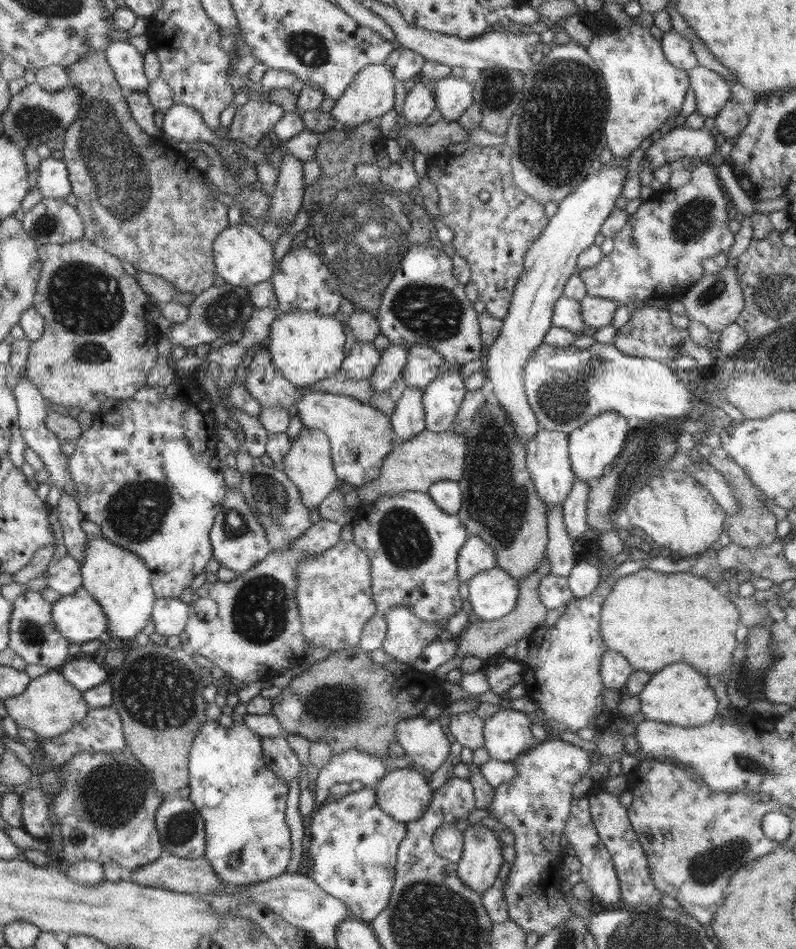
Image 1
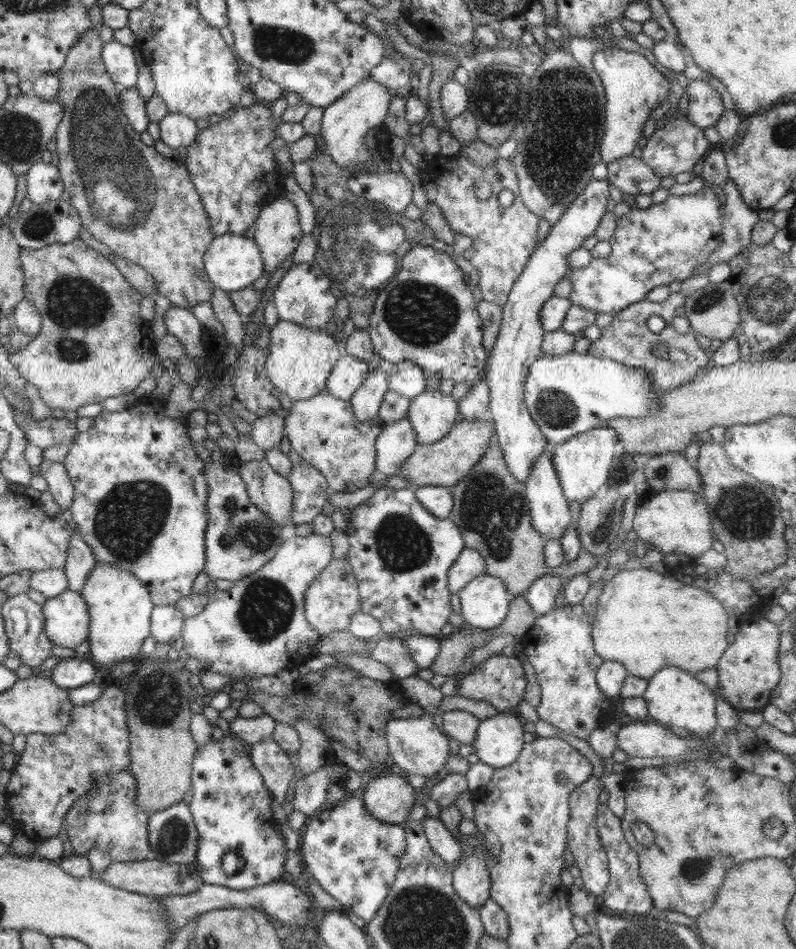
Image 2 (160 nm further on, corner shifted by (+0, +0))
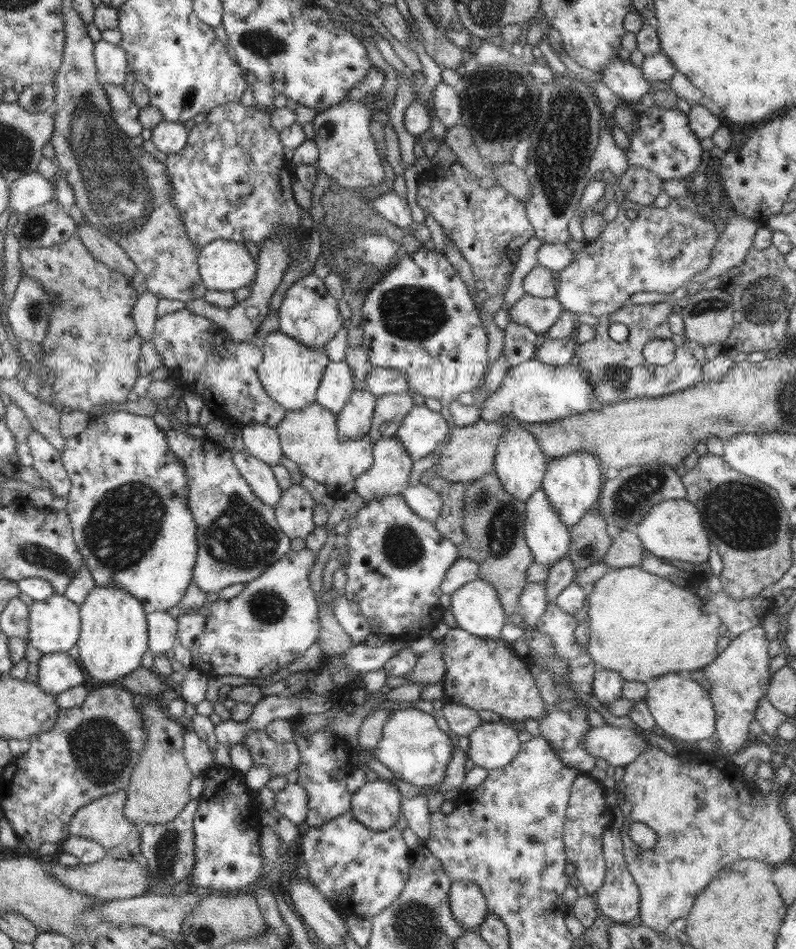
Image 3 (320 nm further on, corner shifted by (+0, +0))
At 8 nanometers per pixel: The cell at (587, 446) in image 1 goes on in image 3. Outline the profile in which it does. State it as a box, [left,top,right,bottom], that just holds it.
[541,451,604,527]

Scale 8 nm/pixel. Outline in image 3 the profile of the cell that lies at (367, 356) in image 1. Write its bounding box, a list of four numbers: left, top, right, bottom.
[315,361,356,416]

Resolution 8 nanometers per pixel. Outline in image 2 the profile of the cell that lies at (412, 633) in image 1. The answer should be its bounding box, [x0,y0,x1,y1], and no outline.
[371,638,417,679]

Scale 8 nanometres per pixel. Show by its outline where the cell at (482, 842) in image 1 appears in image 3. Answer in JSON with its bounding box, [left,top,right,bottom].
[449,881,488,933]

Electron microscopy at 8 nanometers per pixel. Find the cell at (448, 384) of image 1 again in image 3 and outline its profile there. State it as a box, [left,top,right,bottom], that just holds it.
[395,404,449,462]

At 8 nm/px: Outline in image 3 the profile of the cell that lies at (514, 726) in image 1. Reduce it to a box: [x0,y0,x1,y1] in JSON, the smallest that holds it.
[466,722,518,770]

